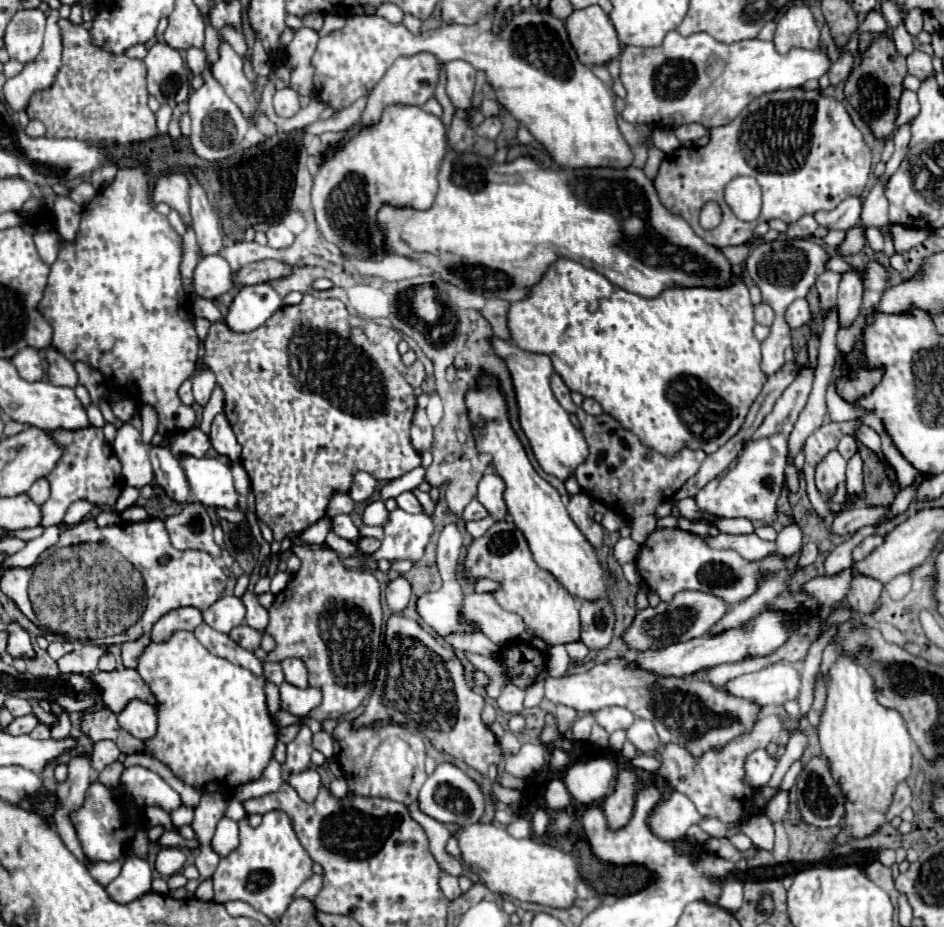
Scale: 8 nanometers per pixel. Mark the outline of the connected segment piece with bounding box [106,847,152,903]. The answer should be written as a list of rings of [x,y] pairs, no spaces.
[[[132,847],[124,849],[124,867],[120,875],[106,887],[108,895],[116,903],[130,903],[150,891],[152,869],[146,859],[132,853]]]

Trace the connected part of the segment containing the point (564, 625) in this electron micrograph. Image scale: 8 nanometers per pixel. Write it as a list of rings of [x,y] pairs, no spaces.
[[[498,521],[486,535],[472,541],[466,557],[466,575],[500,581],[502,587],[494,593],[498,603],[506,611],[518,613],[528,629],[548,645],[580,641],[580,617],[574,597],[556,581],[556,577],[536,565],[522,531],[512,521]]]

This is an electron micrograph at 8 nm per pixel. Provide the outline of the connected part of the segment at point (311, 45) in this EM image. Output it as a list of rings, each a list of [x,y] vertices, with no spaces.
[[[298,29],[294,39],[286,45],[286,69],[292,75],[290,87],[296,89],[300,95],[314,95],[314,85],[312,85],[312,53],[318,43],[318,33],[312,29]]]

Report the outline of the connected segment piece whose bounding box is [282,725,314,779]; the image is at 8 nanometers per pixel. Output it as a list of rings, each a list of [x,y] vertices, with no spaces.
[[[304,725],[304,727],[300,729],[300,733],[296,735],[296,739],[288,743],[288,757],[286,757],[286,761],[282,763],[284,779],[286,779],[290,773],[300,773],[300,771],[306,771],[306,769],[308,769],[312,749],[314,749],[314,747],[312,747],[312,731]]]

